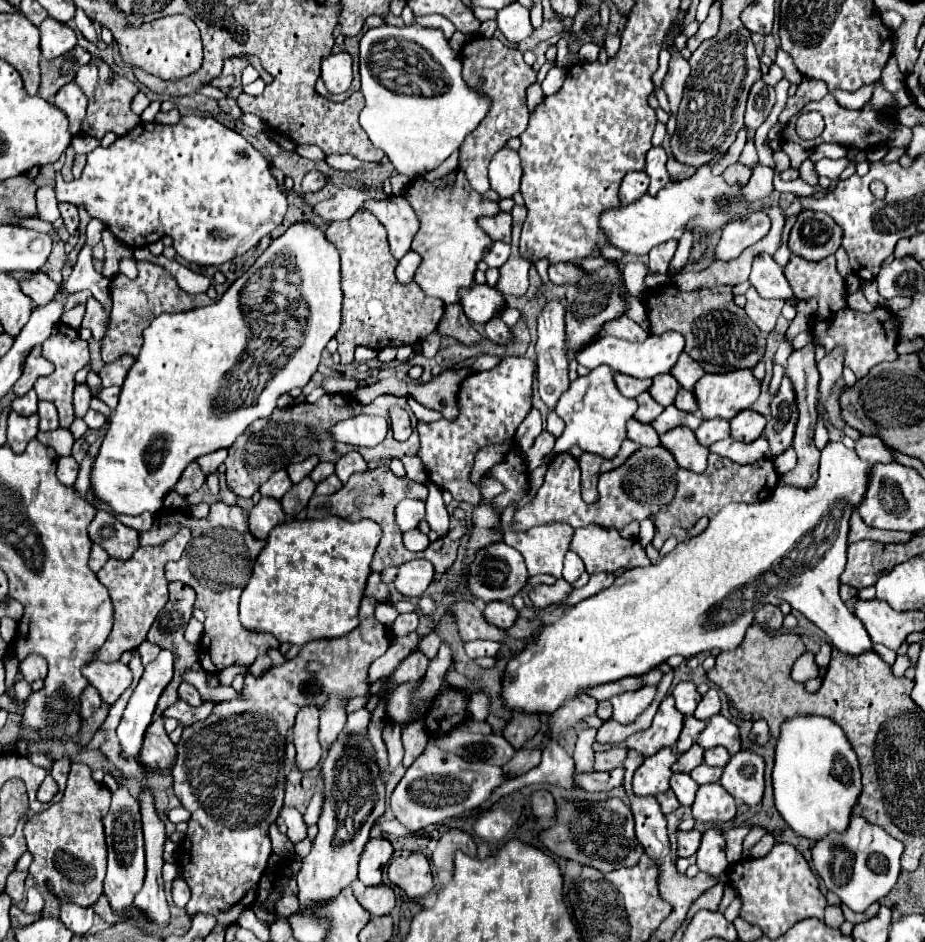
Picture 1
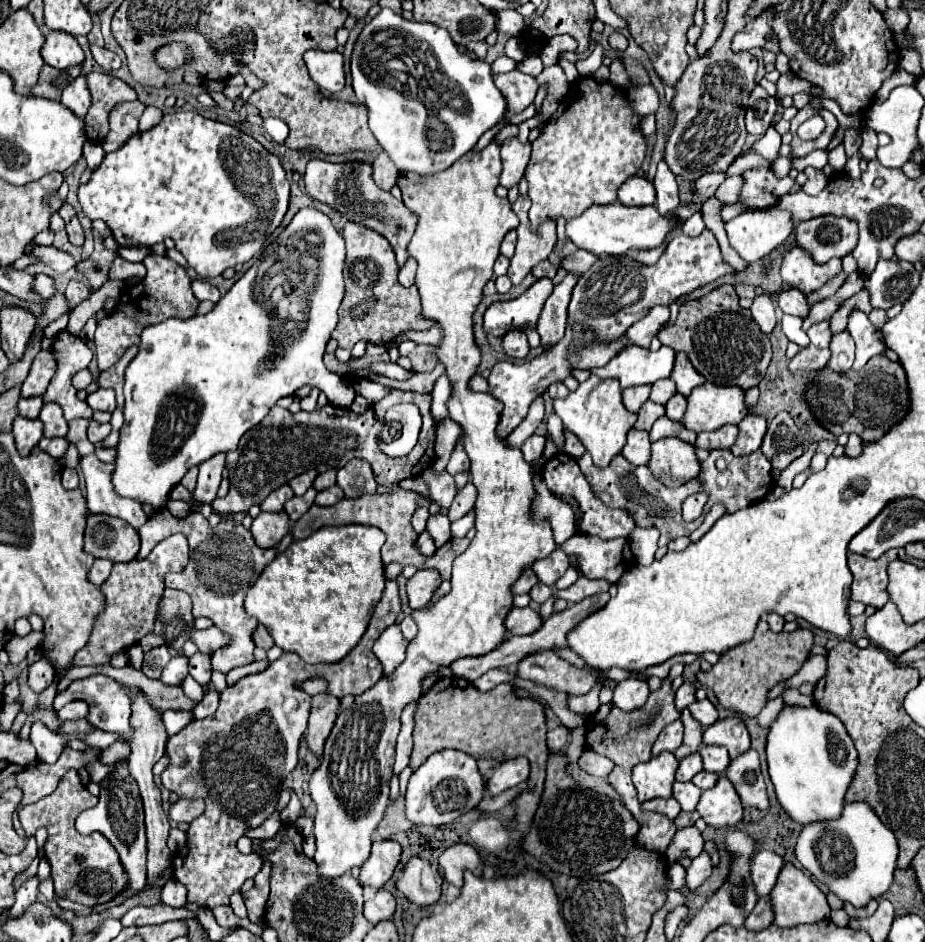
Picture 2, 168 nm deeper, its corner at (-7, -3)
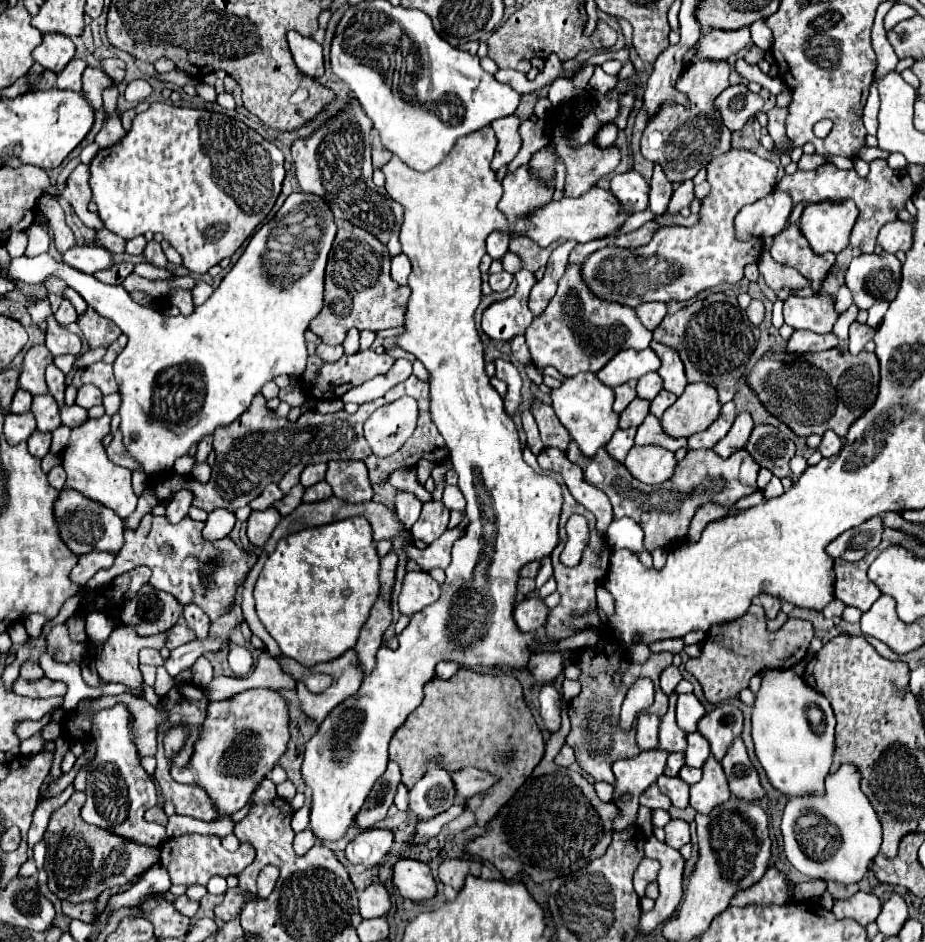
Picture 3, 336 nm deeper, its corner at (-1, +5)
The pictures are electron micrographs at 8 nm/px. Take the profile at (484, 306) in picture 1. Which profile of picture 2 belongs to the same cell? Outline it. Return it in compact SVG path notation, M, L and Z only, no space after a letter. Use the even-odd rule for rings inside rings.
M538 279L528 291L524 291L518 299L500 301L486 309L484 313L484 331L494 337L504 337L512 329L536 327L544 299L552 293L550 279Z

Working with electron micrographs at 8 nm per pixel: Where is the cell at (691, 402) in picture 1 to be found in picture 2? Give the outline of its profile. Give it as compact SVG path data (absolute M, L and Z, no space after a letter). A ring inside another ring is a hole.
M674 395L666 405L664 405L664 409L666 409L666 417L668 419L674 419L674 421L680 421L682 417L684 417L684 411L686 411L686 399L684 399L684 395Z

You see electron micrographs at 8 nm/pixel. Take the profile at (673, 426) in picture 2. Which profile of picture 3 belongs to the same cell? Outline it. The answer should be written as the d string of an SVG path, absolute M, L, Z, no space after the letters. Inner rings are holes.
M650 413L644 419L644 423L638 427L636 445L662 445L670 451L678 451L680 447L686 447L686 439L670 439L666 431L662 431L660 419Z

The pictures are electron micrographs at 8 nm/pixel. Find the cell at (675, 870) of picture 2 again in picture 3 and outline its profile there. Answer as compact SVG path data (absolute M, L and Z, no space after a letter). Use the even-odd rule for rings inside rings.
M644 859L644 861L638 865L638 869L636 869L636 873L634 873L634 889L636 889L636 893L638 893L640 897L644 897L646 887L648 887L652 881L656 881L658 871L660 871L660 863L658 863L656 859Z

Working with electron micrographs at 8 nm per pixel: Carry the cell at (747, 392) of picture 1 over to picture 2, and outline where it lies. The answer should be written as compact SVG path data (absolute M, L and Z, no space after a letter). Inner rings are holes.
M704 383L688 397L682 425L694 433L716 431L722 425L738 425L746 417L744 391L738 387L720 387Z

